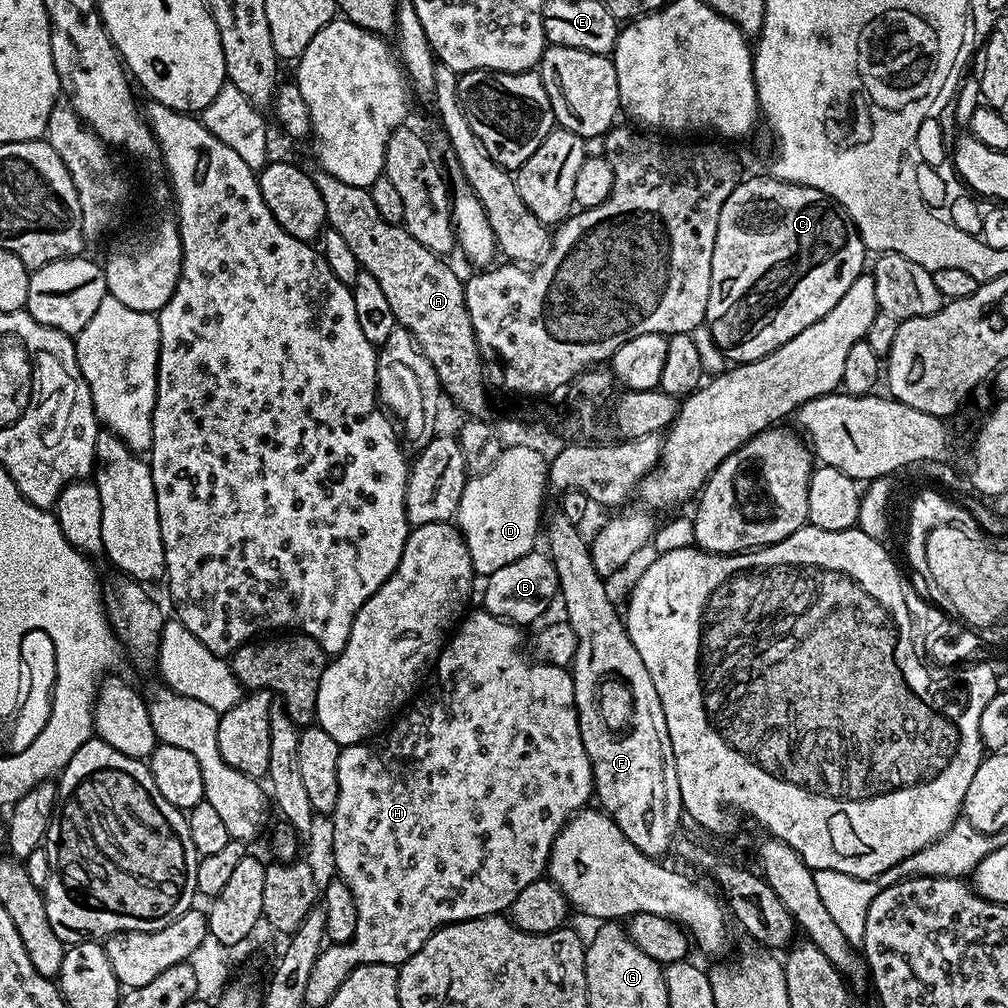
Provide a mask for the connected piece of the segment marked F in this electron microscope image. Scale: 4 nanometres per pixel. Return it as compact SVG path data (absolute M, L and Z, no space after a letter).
M559 510L553 511L549 520L547 517L546 532L547 528L546 551L552 557L554 568L558 570L558 596L561 601L564 599L564 612L568 615L565 616L566 623L572 627L578 638L570 671L574 682L578 726L592 767L595 799L600 799L599 807L611 816L622 834L626 834L626 838L630 838L630 842L634 842L634 846L638 846L642 854L664 858L672 839L673 844L677 839L676 827L680 824L680 816L682 820L684 803L682 790L678 786L674 746L670 746L670 730L666 730L666 714L662 714L658 690L654 690L650 670L646 670L638 650L634 650L634 642L630 642L630 634L624 627L621 613L616 613L616 608L608 597L608 588L604 585L607 584L605 577L594 570L592 549L586 536L584 540L581 529Z

